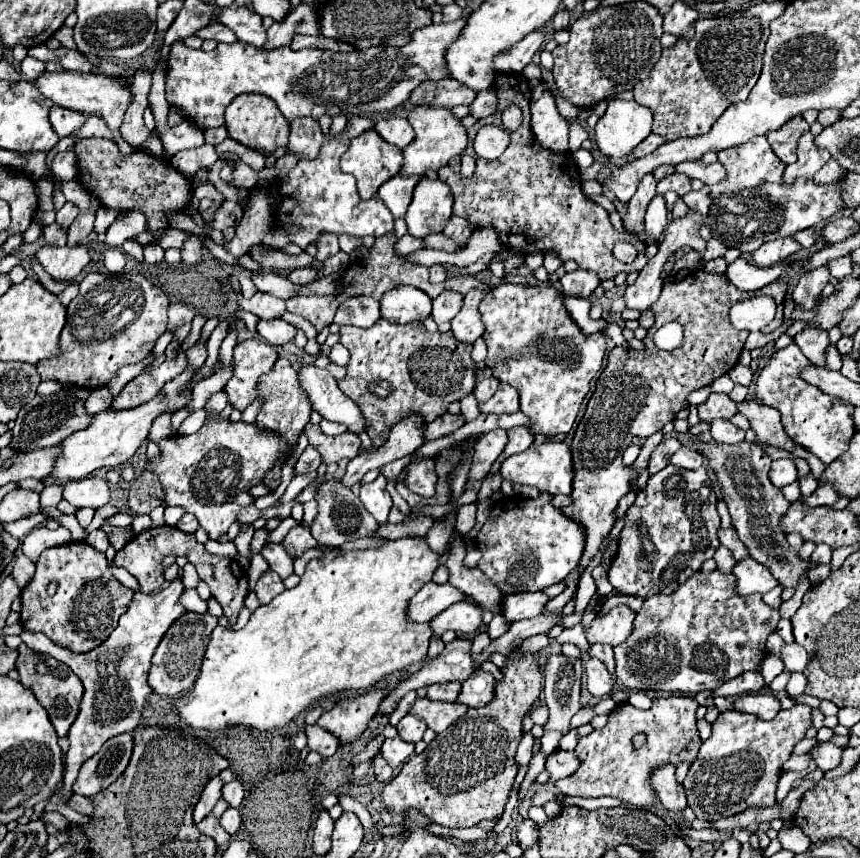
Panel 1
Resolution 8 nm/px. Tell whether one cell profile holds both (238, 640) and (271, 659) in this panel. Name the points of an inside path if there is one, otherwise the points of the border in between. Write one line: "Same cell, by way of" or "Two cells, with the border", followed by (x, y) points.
Same cell, by way of (254, 645)

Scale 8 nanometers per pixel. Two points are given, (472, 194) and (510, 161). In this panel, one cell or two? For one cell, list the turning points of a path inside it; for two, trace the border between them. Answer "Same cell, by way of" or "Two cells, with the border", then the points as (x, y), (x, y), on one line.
Same cell, by way of (485, 177)

